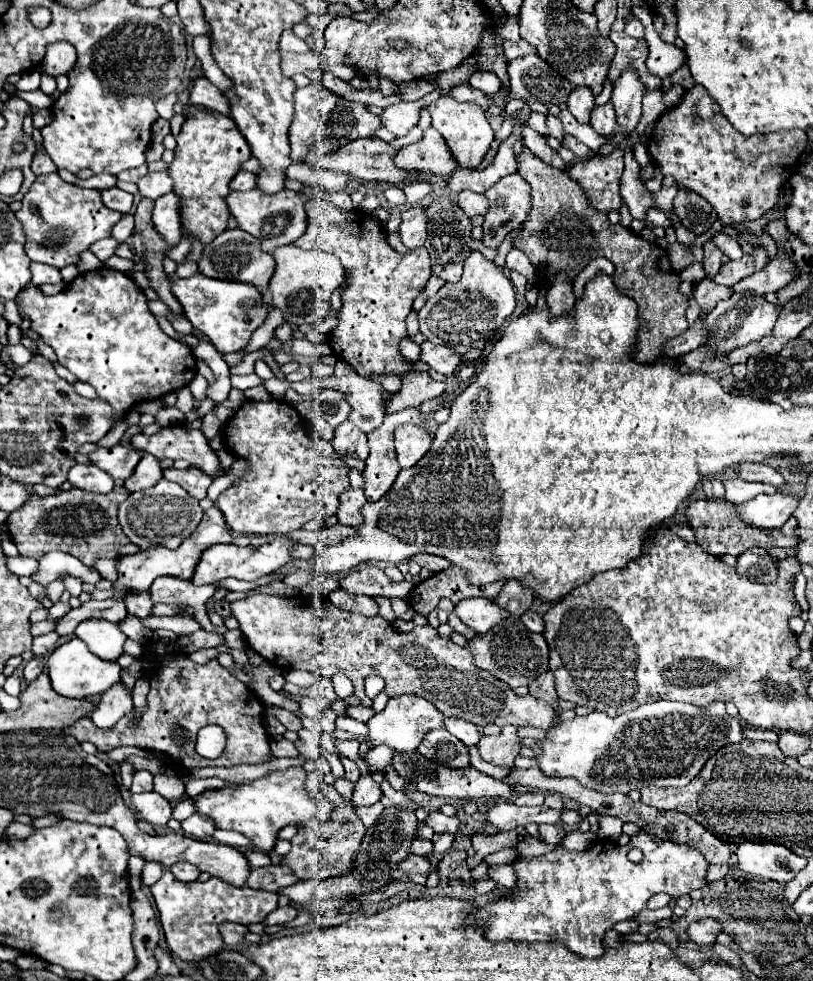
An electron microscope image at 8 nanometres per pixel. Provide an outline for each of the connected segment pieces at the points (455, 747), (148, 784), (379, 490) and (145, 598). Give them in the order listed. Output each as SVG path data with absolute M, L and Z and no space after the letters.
M431 730L427 738L419 744L417 752L433 762L439 762L447 768L467 768L469 766L469 752L463 742L455 736L447 734L447 730Z
M139 770L139 772L135 772L131 792L137 794L137 792L151 792L151 790L153 790L153 774L151 774L149 770Z
M419 408L387 414L385 422L379 430L369 434L369 456L367 456L367 466L363 470L363 492L367 496L367 502L379 500L395 482L399 474L399 462L395 456L395 446L393 446L393 430L399 424L415 424L419 426L424 420L424 415Z
M143 592L139 596L125 596L125 604L127 604L127 610L131 616L137 616L139 620L151 616L151 610L153 610L153 602L149 598L149 592Z

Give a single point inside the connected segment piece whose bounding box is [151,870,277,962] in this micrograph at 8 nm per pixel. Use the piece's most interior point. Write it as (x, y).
(191, 912)

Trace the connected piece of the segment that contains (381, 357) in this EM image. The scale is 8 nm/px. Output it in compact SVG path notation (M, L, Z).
M311 198L305 204L305 210L307 230L295 246L337 256L347 274L341 292L343 306L337 314L339 324L329 336L333 354L351 364L357 374L365 378L373 372L395 372L403 376L413 370L399 354L399 342L407 336L405 318L411 312L411 304L431 276L429 252L425 248L409 250L409 254L395 252L387 242L383 224L365 210L353 208L347 212L325 198Z

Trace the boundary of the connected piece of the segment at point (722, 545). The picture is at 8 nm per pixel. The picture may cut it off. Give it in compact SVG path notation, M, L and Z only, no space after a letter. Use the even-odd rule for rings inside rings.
M725 498L719 500L689 500L685 508L685 518L689 528L695 532L695 542L709 554L721 556L721 554L741 554L753 546L759 548L793 548L797 544L795 536L795 518L791 516L781 528L765 532L755 526L747 526L739 514L735 514L737 504L727 502Z

